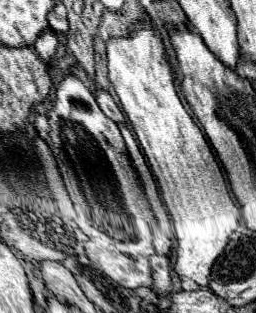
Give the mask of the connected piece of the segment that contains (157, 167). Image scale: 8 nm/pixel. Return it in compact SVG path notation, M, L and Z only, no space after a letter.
M138 24L132 36L108 40L108 74L176 228L176 260L172 270L182 280L188 278L198 286L208 286L212 264L240 224L240 210L230 198L220 166L204 134L176 94L172 70L156 32L144 30Z

